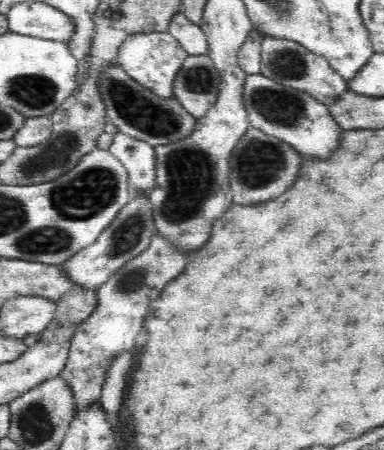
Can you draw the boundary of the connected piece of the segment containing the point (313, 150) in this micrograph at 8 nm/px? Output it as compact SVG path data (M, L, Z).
M261 73L248 75L243 85L243 106L251 128L281 139L307 158L324 158L338 146L341 130L328 113L328 107L305 92L280 85Z

